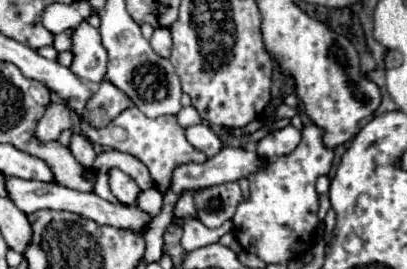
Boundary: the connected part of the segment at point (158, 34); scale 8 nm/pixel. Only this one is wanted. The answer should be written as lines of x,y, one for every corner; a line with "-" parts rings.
157,28
151,36
151,48
161,56
169,58
171,56
171,32
167,28

